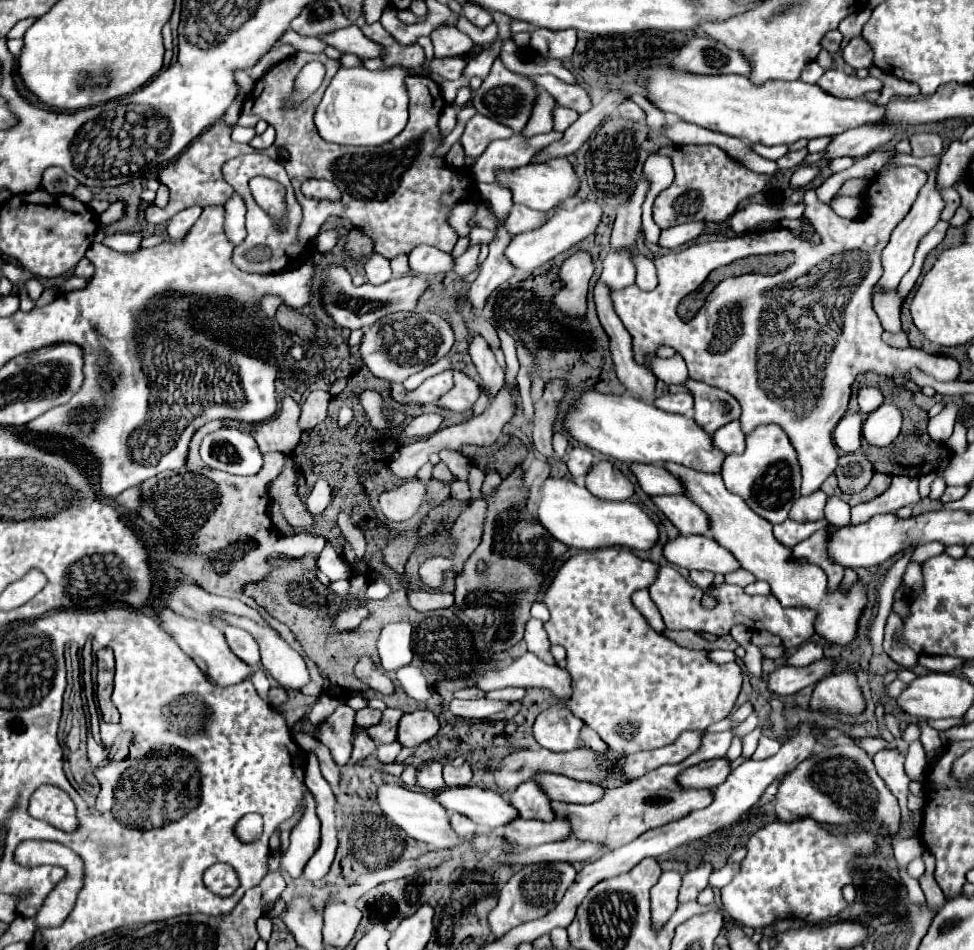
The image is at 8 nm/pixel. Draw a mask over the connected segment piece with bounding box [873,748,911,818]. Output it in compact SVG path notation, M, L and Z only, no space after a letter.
M889 748L889 750L879 750L873 756L875 768L879 772L879 776L885 780L885 784L889 786L889 790L893 792L893 796L899 800L901 806L901 816L907 818L909 810L907 810L907 796L909 796L909 782L911 778L907 776L905 768L903 768L903 754L897 748Z

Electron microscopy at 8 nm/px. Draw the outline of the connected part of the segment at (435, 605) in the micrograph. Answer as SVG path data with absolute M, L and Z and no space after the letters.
M409 590L409 600L413 600L413 608L427 612L427 610L439 610L449 608L453 604L453 594L431 590L431 592L413 592Z

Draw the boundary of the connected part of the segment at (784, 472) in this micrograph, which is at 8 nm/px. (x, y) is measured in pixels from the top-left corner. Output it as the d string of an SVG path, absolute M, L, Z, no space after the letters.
M759 426L753 434L749 434L745 452L731 454L723 460L721 476L729 492L741 496L753 512L757 512L771 524L781 524L783 520L787 520L793 502L801 496L801 474L797 454L787 434L783 434L779 426Z

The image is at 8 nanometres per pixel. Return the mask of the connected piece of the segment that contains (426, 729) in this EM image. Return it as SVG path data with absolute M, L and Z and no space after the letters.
M417 710L403 714L399 720L399 742L403 746L419 746L425 740L431 740L440 729L439 718L427 710Z

